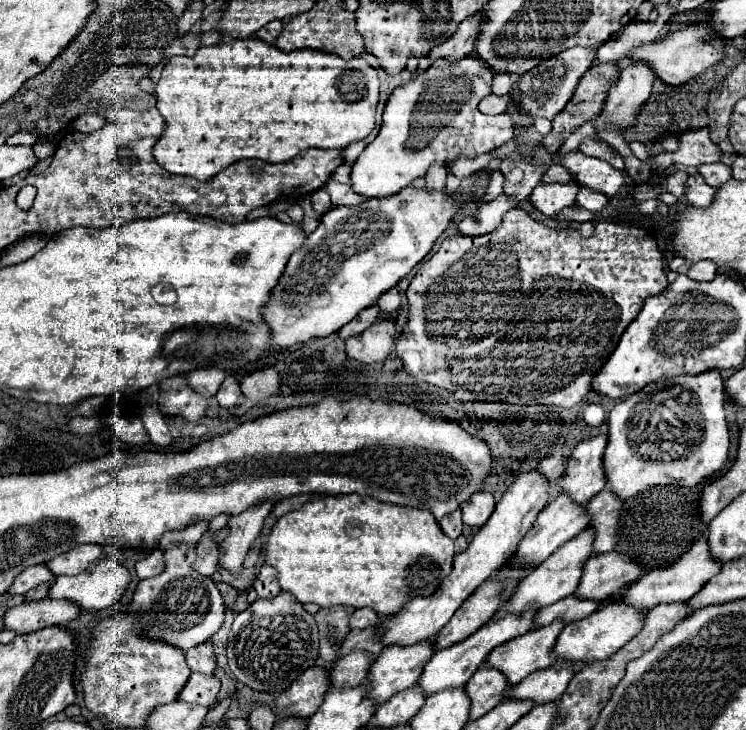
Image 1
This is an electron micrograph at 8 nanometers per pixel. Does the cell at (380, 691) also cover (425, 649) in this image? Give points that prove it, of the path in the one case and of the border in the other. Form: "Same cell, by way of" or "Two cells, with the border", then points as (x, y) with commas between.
Same cell, by way of (382, 680), (378, 670), (400, 658)

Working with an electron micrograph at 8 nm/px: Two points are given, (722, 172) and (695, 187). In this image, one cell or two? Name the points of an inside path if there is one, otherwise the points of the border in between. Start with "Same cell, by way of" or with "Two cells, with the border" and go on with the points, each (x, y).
Two cells, with the border (698, 173), (704, 178), (704, 181), (708, 185), (711, 185), (713, 188), (716, 188)

